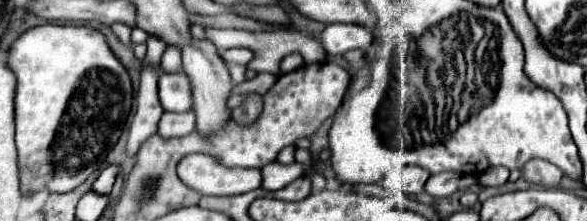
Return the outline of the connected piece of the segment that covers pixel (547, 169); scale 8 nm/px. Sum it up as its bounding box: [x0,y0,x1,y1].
[523,159,563,181]

